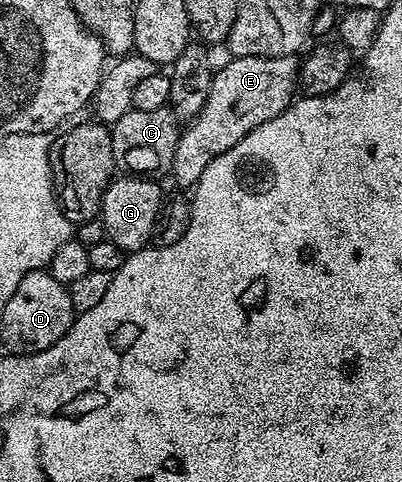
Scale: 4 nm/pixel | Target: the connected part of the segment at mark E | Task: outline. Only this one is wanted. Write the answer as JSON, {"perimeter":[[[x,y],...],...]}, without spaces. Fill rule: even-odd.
{"perimeter":[[[233,57],[212,76],[209,95],[200,114],[183,126],[176,138],[170,177],[180,185],[195,186],[202,171],[218,155],[230,151],[250,131],[282,115],[298,93],[300,61],[287,57]]]}

